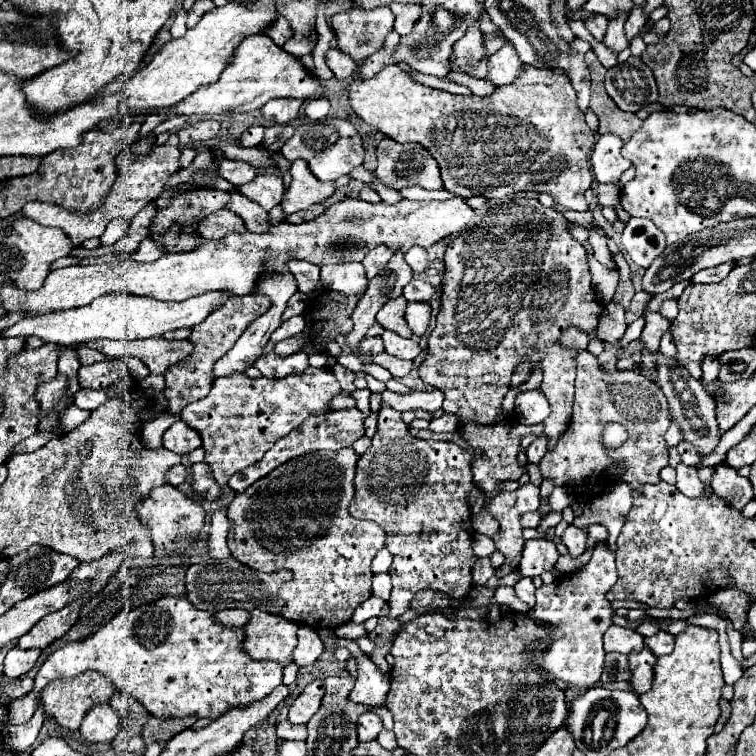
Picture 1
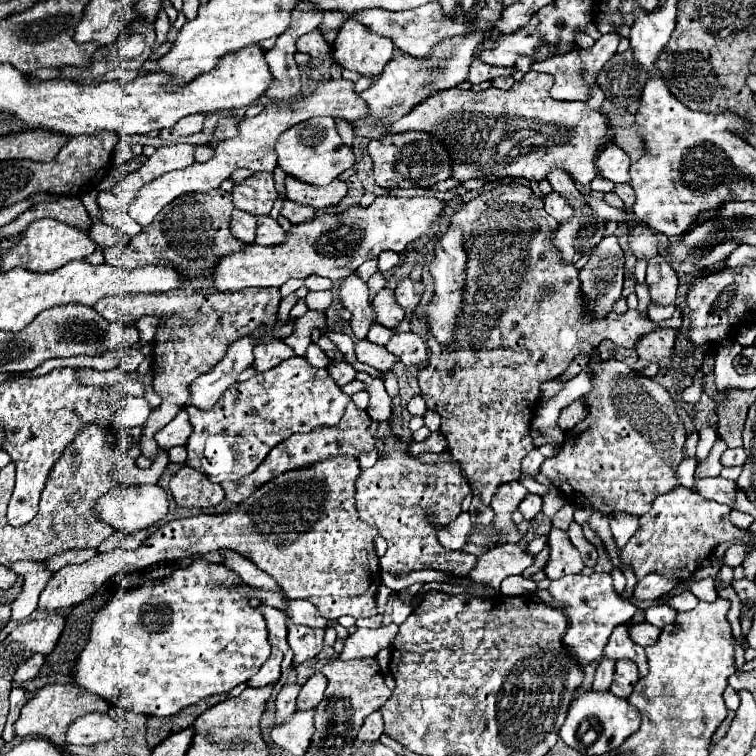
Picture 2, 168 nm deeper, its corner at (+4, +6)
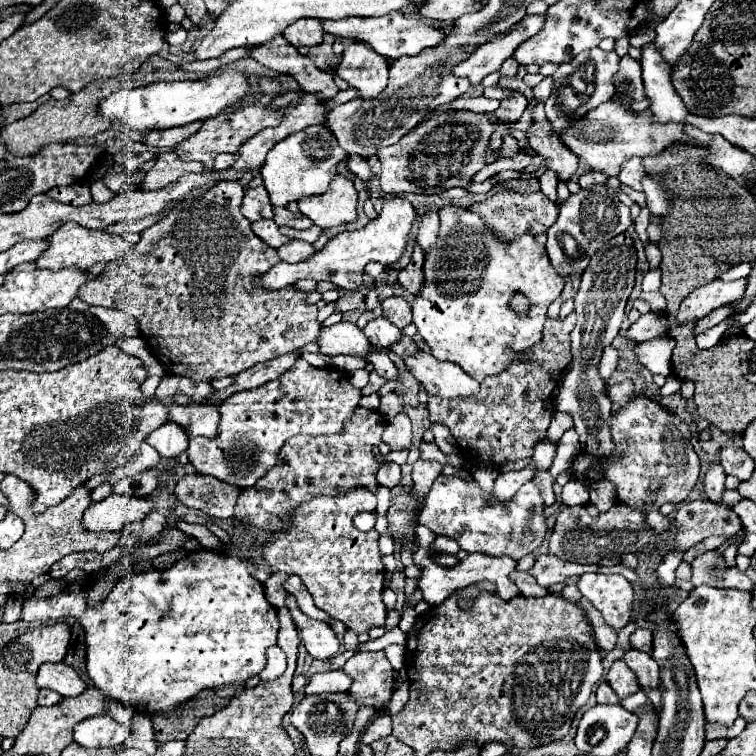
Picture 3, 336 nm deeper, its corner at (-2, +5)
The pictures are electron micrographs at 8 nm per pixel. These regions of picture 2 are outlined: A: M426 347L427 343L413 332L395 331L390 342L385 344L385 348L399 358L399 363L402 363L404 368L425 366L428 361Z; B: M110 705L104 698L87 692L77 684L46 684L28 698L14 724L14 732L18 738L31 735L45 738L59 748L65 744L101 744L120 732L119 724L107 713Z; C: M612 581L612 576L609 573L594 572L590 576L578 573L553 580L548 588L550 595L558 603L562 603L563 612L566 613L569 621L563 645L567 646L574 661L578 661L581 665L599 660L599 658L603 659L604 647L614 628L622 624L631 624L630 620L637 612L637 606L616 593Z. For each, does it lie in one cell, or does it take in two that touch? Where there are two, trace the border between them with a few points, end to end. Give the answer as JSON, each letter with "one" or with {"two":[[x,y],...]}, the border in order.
{"A":"one","B":{"two":[[106,713],[91,711],[80,715],[65,731],[65,743]]},"C":"one"}

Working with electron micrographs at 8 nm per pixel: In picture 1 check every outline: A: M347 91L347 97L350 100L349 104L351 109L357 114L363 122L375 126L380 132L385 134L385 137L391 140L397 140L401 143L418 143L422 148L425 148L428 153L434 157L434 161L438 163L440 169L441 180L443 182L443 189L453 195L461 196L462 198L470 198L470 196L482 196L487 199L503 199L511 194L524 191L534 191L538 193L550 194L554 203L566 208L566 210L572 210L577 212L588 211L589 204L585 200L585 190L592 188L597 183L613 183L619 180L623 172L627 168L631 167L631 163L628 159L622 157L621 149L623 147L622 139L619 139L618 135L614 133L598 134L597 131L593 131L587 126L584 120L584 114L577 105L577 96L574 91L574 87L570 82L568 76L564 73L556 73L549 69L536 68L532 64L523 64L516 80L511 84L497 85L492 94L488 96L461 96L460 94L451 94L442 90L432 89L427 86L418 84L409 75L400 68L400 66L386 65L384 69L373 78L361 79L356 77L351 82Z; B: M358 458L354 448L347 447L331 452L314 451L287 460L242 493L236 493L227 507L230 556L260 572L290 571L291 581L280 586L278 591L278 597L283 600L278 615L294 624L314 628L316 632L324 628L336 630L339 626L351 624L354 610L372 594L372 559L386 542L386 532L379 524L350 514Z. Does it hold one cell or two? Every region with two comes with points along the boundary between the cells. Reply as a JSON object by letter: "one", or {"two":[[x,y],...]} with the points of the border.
{"A":{"two":[[598,134],[589,153],[588,161],[594,182]]},"B":"one"}

